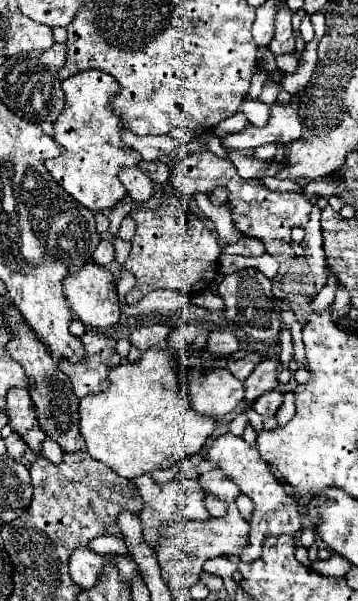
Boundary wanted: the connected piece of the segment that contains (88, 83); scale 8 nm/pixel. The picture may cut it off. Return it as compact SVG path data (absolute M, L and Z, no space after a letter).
M89 69L67 77L61 87L65 91L65 107L53 125L53 137L59 145L67 145L67 151L55 159L47 159L45 167L51 177L89 211L109 209L127 195L123 183L117 179L117 169L141 161L139 153L121 141L119 131L123 125L109 109L109 97L119 91L119 83L109 73Z

